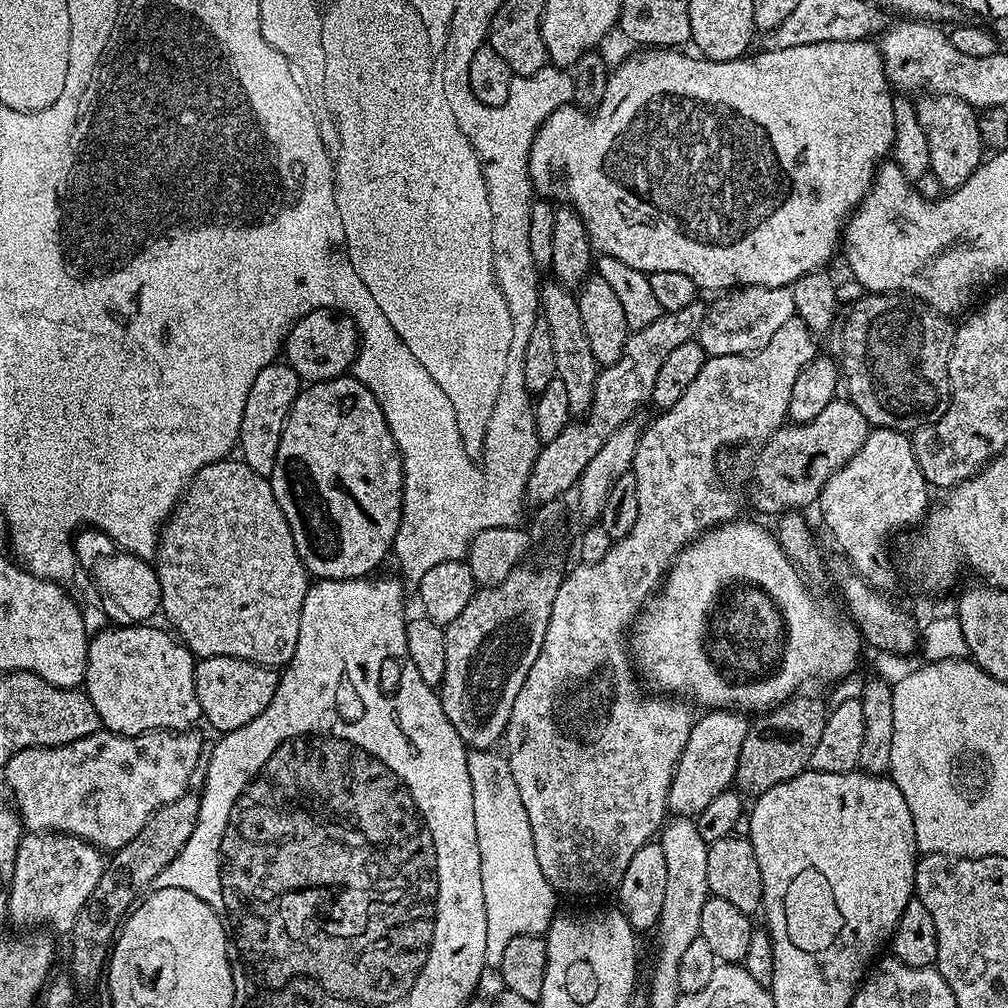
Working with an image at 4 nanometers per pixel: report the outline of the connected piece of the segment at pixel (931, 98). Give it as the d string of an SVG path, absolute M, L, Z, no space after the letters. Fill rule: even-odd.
M935 94L921 95L915 101L915 106L918 122L922 126L922 134L926 134L928 167L930 171L934 174L934 178L938 178L938 182L942 182L945 190L960 188L970 178L970 174L974 174L974 170L978 170L978 166L986 156L984 136L980 132L981 117L978 115L977 109L971 108L966 102L962 102L962 98Z

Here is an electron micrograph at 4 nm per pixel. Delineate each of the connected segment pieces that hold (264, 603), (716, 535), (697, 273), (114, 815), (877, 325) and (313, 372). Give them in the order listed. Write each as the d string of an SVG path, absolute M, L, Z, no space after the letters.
M225 458L202 466L202 470L194 474L194 478L188 483L188 489L160 527L160 545L156 547L154 567L160 583L159 607L164 608L165 618L176 627L175 635L193 657L229 656L265 666L286 666L294 658L294 650L298 646L298 630L302 622L302 602L306 602L306 594L310 587L310 573L298 554L298 546L294 546L294 534L290 534L286 514L282 514L278 498L274 498L271 479L262 474L254 474L254 470L250 470L250 466L246 466L243 459Z
M744 519L711 528L682 549L662 587L635 621L630 652L643 683L653 684L657 693L693 696L708 710L764 714L791 700L807 680L840 680L850 675L860 660L862 637L851 619L835 616L812 597L813 589L800 577L775 535Z
M871 39L847 40L846 42L814 42L806 46L790 46L789 48L768 48L757 56L745 54L739 60L705 60L699 55L683 56L680 50L644 50L641 56L632 56L624 60L620 65L611 69L608 81L606 82L606 94L596 108L591 109L590 114L585 109L579 108L576 104L562 104L542 122L538 134L532 143L530 158L528 159L528 173L532 179L532 190L537 197L551 200L560 206L575 208L576 213L582 218L586 230L592 239L593 249L597 253L618 258L618 262L626 262L626 266L634 266L634 270L642 270L646 273L654 273L658 270L674 270L674 274L686 274L690 282L696 284L697 289L709 288L712 294L720 294L725 290L733 288L749 288L750 286L770 286L771 288L787 288L802 278L802 274L819 272L825 267L824 264L832 255L837 255L842 244L842 233L848 217L856 206L862 202L862 198L868 193L872 186L872 177L876 175L878 165L891 153L894 142L894 92L888 82L888 75L884 69L884 60L880 56L879 47Z
M101 730L90 734L86 738L82 738L78 742L70 742L62 746L54 746L53 748L27 748L18 754L14 754L14 758L10 758L10 762L6 762L6 766L2 769L4 776L4 784L12 791L10 797L11 803L17 812L20 813L20 823L24 825L29 832L65 832L68 836L77 836L82 838L86 843L92 844L95 848L101 850L115 850L126 846L126 842L130 842L130 838L134 838L134 834L138 834L138 830L142 830L142 826L146 826L146 822L154 815L162 805L174 802L178 798L182 798L184 793L189 791L192 775L196 772L196 767L201 767L202 753L205 751L204 744L200 741L200 736L196 730L185 730L182 732L143 732L140 736L118 736L115 732Z
M873 292L864 294L864 297L853 306L848 312L848 317L844 320L844 337L841 338L840 344L844 347L844 360L842 359L842 384L848 392L847 399L851 400L854 406L858 406L858 410L862 410L862 414L868 419L869 425L878 428L893 428L896 432L905 434L911 433L913 430L922 427L924 424L933 424L938 422L938 418L942 418L942 414L946 414L948 404L952 401L952 378L954 375L950 365L954 360L952 350L952 338L954 335L954 324L951 324L947 315L935 312L920 300L915 300L913 296L906 296L898 292Z
M319 308L299 317L288 331L286 362L298 373L301 381L332 380L351 369L353 360L358 356L359 343L358 324L351 315L341 314L334 308Z

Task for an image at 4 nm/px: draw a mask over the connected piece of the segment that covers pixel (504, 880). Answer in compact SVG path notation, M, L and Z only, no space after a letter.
M472 750L468 753L470 786L474 790L474 830L478 834L478 854L482 866L482 898L486 902L486 965L499 969L502 954L513 938L522 934L544 936L553 916L557 915L556 889L546 882L542 866L538 866L538 854L534 854L534 838L530 830L530 818L526 818L526 806L522 806L522 794L514 786L514 774L510 774L507 755L496 750Z

